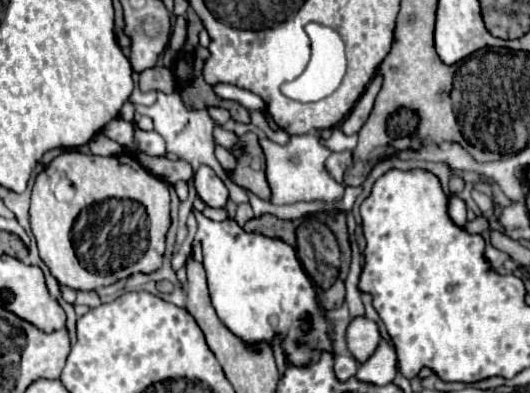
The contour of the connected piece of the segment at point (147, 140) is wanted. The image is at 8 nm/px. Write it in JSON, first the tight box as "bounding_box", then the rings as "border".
{"bounding_box":[135,126,165,156],"border":[[[135,126],[135,140],[139,142],[139,152],[149,156],[165,156],[165,142],[157,132],[143,132]]]}

